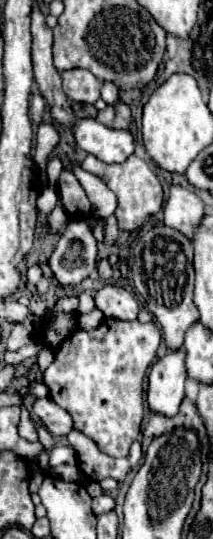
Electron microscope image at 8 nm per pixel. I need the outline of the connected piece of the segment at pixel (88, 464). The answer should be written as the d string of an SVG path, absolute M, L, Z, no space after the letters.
M72 429L68 433L68 443L76 451L78 469L86 477L90 477L92 481L102 481L106 477L112 477L116 481L124 481L128 471L132 467L136 467L142 459L142 449L140 449L138 441L130 447L130 453L126 457L120 457L120 459L104 455L92 439L88 439L86 435L82 435L76 429Z

